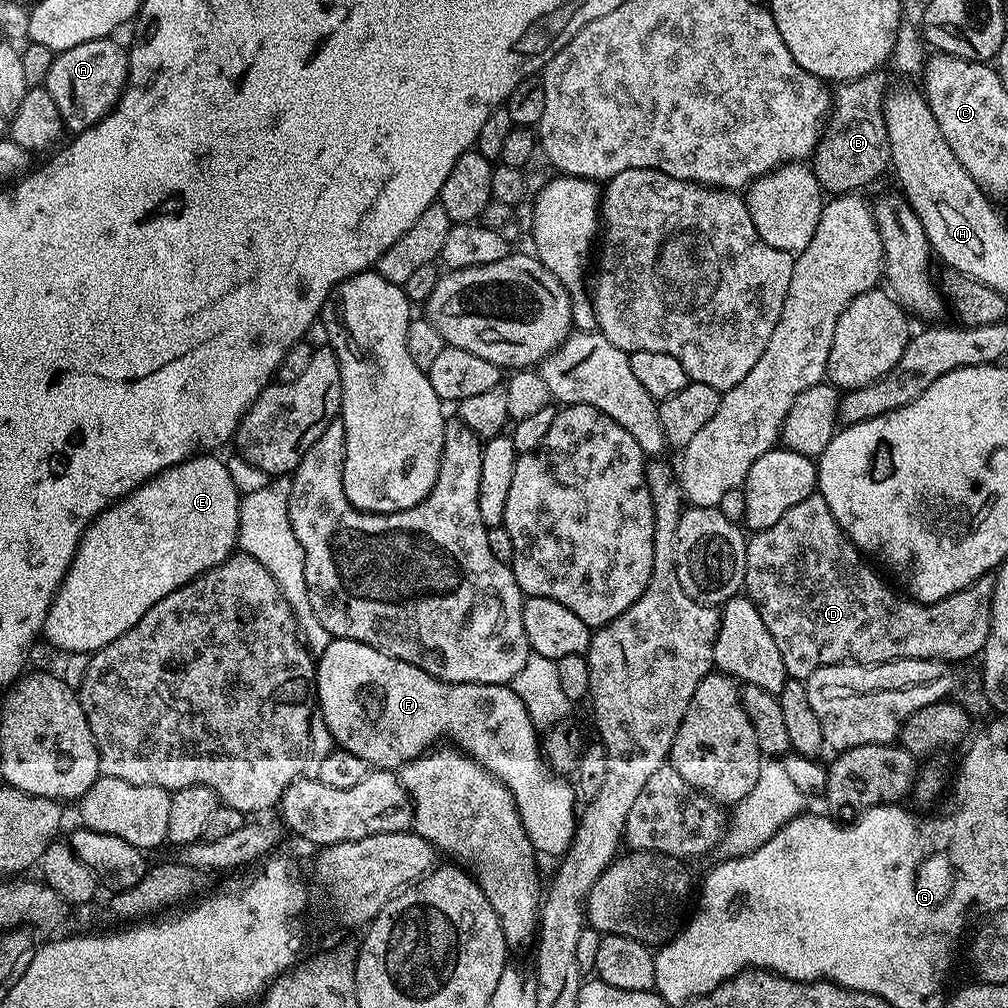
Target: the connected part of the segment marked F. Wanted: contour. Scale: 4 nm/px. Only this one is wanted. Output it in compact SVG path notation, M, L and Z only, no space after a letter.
M335 638L330 642L330 646L326 646L324 652L319 653L316 660L316 683L314 685L314 700L318 705L318 714L326 722L326 726L330 730L333 741L339 747L350 750L350 754L358 754L358 758L362 758L369 766L376 770L399 770L405 764L416 760L424 755L437 743L439 736L449 736L453 745L459 746L469 756L473 756L478 763L485 768L490 774L494 774L494 778L498 778L510 790L510 794L516 803L516 809L520 815L522 826L526 830L526 834L534 838L534 848L537 853L545 852L548 856L563 857L572 839L576 833L576 822L578 819L578 796L574 791L573 785L568 784L563 775L557 774L546 763L546 757L542 751L542 740L536 729L530 722L530 714L526 714L526 706L522 706L522 698L518 698L518 694L514 694L514 690L507 684L446 684L444 681L434 678L430 674L426 674L426 670L422 670L418 666L414 666L410 662L402 662L398 658L394 658L390 654L382 654L382 650L374 650L374 646L366 646L362 642L354 642L353 640L337 640Z

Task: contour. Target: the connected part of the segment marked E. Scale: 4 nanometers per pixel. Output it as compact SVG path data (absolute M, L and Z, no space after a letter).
M201 454L183 460L181 464L170 466L165 472L158 473L157 476L147 480L139 488L135 488L128 496L124 496L115 504L111 504L109 508L104 509L88 525L88 529L84 531L84 537L80 540L79 546L76 547L76 553L66 570L64 580L60 583L60 589L57 590L50 610L44 619L43 639L48 639L54 647L61 648L64 652L91 654L100 648L105 648L107 644L114 642L114 638L126 634L126 630L130 630L130 626L134 626L134 622L138 622L138 618L142 618L142 614L146 614L146 610L150 610L150 606L154 606L154 602L162 602L162 598L166 598L166 594L178 590L186 582L193 580L195 576L200 576L206 570L218 566L237 551L238 514L240 513L242 497L239 490L234 486L234 482L230 482L230 470L227 463L223 459L219 460L218 457L219 455L216 454Z

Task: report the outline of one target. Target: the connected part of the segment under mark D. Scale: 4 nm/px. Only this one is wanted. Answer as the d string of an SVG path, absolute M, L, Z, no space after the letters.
M813 494L802 498L798 506L790 506L774 526L770 526L761 532L752 532L747 537L748 549L746 550L746 574L744 575L743 591L754 602L758 614L762 614L762 622L766 622L766 630L770 630L770 638L778 645L782 653L782 662L786 662L786 670L793 680L808 681L810 674L822 666L831 664L888 664L892 660L943 660L945 662L957 662L956 660L968 660L971 656L979 657L986 646L986 638L990 634L990 622L992 621L992 603L994 602L995 575L989 574L978 578L970 586L966 586L960 592L950 594L942 598L937 604L921 604L915 598L903 598L899 600L886 585L880 581L877 569L871 563L866 562L859 548L852 543L851 538L838 526L834 514L830 514L830 506L826 506L826 498L819 494Z

